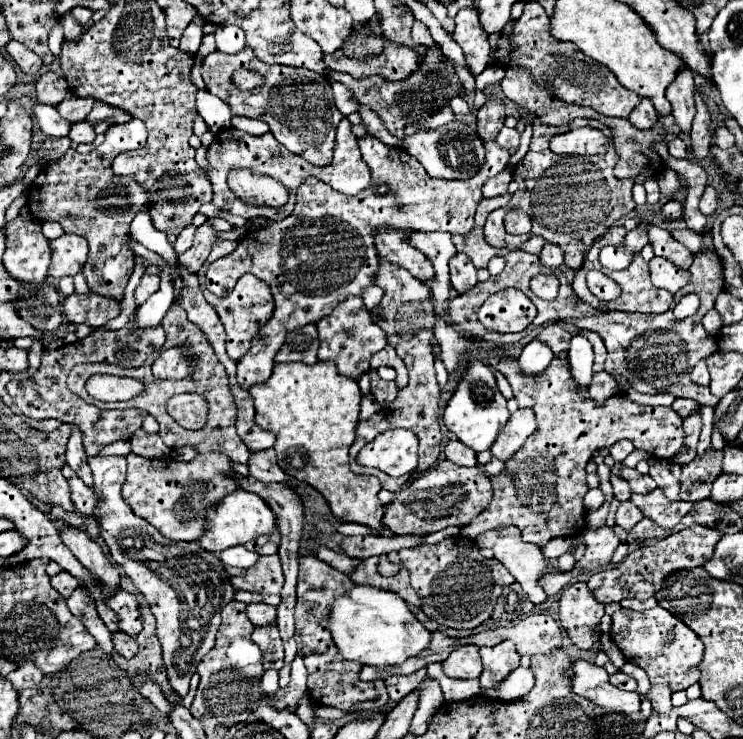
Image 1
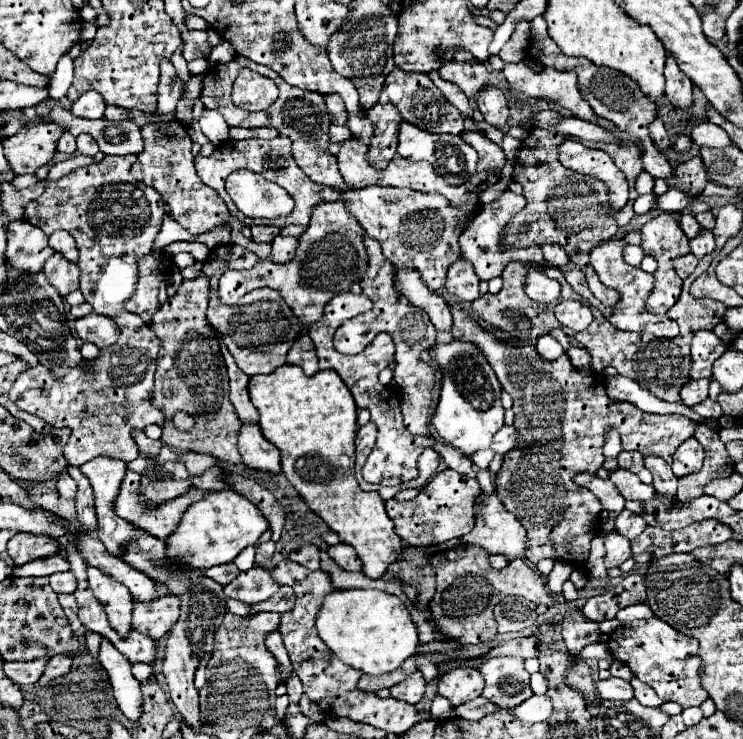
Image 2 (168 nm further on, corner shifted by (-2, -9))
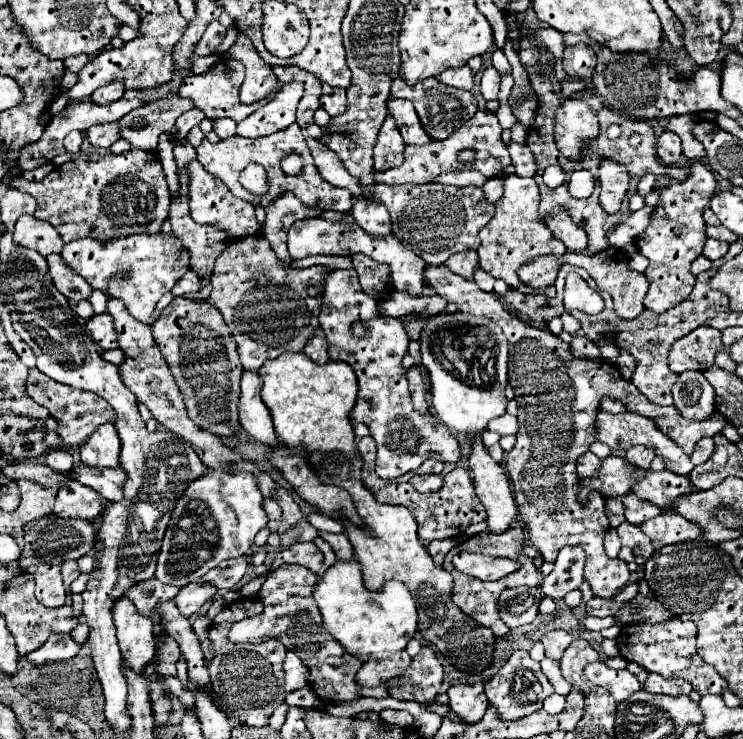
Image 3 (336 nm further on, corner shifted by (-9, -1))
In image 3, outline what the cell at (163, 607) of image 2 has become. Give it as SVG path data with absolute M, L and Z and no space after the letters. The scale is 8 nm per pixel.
M196 581L196 583L190 583L186 587L182 587L174 599L178 611L184 615L184 617L190 617L194 613L198 613L216 593L218 589L212 587L210 583L206 581Z

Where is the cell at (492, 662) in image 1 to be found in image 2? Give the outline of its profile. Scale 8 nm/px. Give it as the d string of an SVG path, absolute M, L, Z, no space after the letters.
M521 657L489 659L479 671L485 677L483 697L501 709L513 709L533 695Z

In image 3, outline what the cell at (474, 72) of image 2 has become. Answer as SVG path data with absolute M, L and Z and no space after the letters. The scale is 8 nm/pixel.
M462 65L456 69L446 69L444 73L438 75L438 79L446 85L466 89L466 91L470 91L474 87L474 75L472 75L472 69L468 65Z

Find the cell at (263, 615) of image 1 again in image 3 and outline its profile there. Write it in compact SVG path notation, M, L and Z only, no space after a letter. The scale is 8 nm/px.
M294 651L286 653L284 671L286 671L286 677L284 677L286 691L296 691L296 689L308 685L308 667L302 665L302 661L296 657Z

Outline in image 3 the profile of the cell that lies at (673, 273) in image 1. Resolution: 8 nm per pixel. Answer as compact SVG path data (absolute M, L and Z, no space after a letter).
M692 161L688 169L690 175L684 181L670 178L668 185L661 185L659 180L656 181L654 189L664 189L662 199L658 203L658 211L652 215L652 221L646 231L636 237L640 253L650 259L650 265L646 269L650 289L648 297L644 299L644 305L654 313L668 311L672 309L672 305L678 305L680 301L688 299L696 281L690 271L690 263L702 253L706 241L706 223L702 219L702 211L716 193L716 177L704 161Z

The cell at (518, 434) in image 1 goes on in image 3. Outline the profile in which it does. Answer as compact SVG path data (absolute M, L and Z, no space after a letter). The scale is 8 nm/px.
M504 415L504 417L498 417L498 419L492 419L490 423L488 423L488 429L490 431L496 431L498 435L516 435L516 431L518 431L518 419L516 417L512 417L512 415Z

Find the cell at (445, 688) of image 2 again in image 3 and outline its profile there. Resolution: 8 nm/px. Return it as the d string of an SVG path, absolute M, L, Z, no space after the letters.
M452 685L448 689L450 709L462 717L464 723L476 723L484 715L488 707L488 699L484 695L484 685Z

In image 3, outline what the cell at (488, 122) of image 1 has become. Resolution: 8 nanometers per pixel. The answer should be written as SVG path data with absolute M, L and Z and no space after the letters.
M492 65L486 67L486 71L484 71L484 75L482 75L480 89L482 89L482 97L484 97L484 99L498 99L500 75L498 75L498 71L496 71Z

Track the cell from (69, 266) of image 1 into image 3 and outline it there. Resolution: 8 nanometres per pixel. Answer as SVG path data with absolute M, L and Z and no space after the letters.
M56 253L48 255L46 261L48 261L50 277L52 277L56 289L60 289L60 293L64 293L72 301L88 299L92 287L88 285L88 281L84 281L84 277L80 277L74 269L70 269L70 265L66 265L60 255L56 255Z

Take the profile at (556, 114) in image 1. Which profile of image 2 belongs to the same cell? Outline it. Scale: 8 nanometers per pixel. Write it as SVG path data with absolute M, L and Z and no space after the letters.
M507 63L503 73L513 91L555 101L561 107L569 109L577 119L585 119L591 123L597 119L589 103L581 97L577 89L577 75L573 71L557 71L547 67L543 73L535 73L525 63Z

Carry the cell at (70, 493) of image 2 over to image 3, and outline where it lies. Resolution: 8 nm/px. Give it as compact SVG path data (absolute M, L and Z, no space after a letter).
M56 449L46 455L46 465L58 473L70 473L74 467L74 461L66 449Z

